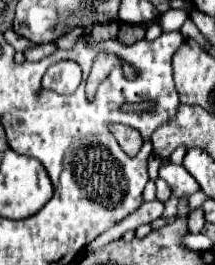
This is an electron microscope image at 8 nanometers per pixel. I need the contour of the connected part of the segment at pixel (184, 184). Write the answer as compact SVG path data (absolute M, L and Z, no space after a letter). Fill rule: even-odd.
M171 161L163 163L159 167L159 179L163 177L163 181L167 181L167 185L171 187L173 195L175 197L181 197L181 195L191 195L195 191L199 191L199 185L197 181L183 169L183 165L175 165Z

